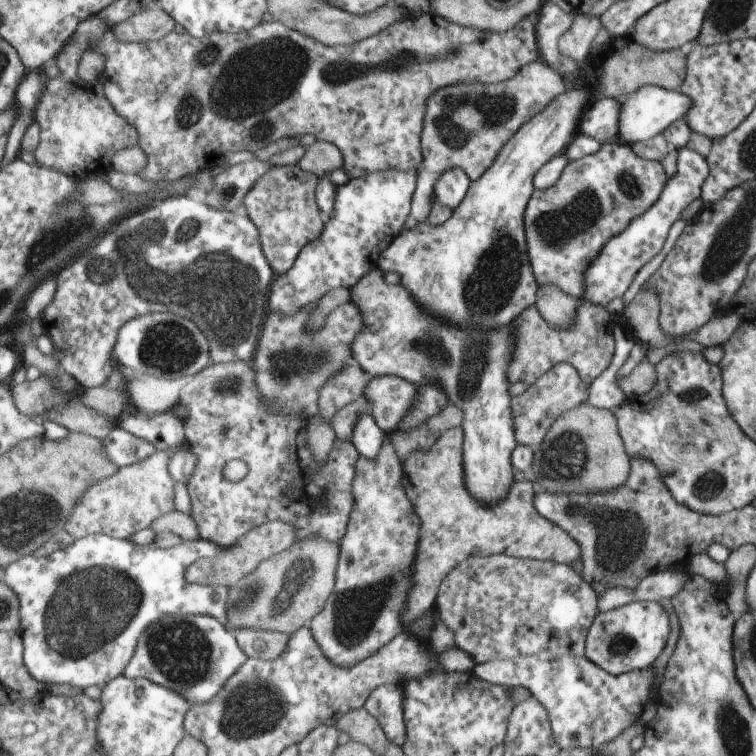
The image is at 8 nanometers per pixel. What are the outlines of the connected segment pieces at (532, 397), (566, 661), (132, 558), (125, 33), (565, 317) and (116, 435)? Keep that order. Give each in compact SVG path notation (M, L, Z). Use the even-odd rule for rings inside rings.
M561 363L553 367L535 383L527 386L523 393L512 398L512 411L514 412L514 432L518 438L518 444L535 449L546 439L546 433L551 424L569 412L571 408L577 408L579 404L585 403L589 386L578 370L569 364Z
M562 653L548 658L522 655L515 659L493 660L474 664L471 672L487 684L525 688L535 702L543 706L553 740L562 750L598 750L603 744L611 743L615 736L622 735L627 726L636 722L647 696L655 688L655 676L651 671L611 675L585 656L573 657Z
M95 534L75 540L63 550L56 549L37 558L27 555L6 568L4 582L21 598L21 635L26 641L26 664L39 682L68 684L84 689L88 686L104 688L115 678L124 675L127 664L134 659L139 641L147 628L171 616L208 615L223 621L229 614L229 590L223 586L189 584L184 580L185 568L200 557L211 557L227 547L209 540L183 541L177 546L161 550L154 544L142 546L130 539L107 534Z
M158 6L139 11L125 22L117 24L113 34L127 42L149 42L159 40L173 31L174 21Z
M543 284L537 286L538 298L534 307L538 310L547 324L559 330L567 330L573 324L573 316L577 314L579 302L571 296L563 294L557 286L553 284Z
M113 425L112 432L101 438L101 444L103 444L103 452L119 468L143 462L156 450L151 446L151 442L147 442L135 434L130 434L127 430L115 425Z

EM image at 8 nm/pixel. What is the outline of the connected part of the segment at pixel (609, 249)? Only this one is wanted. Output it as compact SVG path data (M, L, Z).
M685 147L677 150L675 174L668 178L667 188L663 188L663 200L659 200L659 204L655 204L651 212L645 212L639 220L635 220L635 224L631 224L627 232L623 231L609 240L603 247L602 254L587 268L586 295L583 296L585 301L603 307L614 298L621 297L640 268L660 252L670 226L680 218L687 204L700 196L701 186L709 176L705 159Z

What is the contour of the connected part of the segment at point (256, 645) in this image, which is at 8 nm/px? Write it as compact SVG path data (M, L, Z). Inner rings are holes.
M234 630L234 640L247 658L275 660L286 650L289 636L269 630Z

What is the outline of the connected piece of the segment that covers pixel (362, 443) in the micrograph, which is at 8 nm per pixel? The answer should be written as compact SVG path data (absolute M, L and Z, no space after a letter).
M357 414L357 420L351 432L353 434L351 434L350 444L357 450L358 456L373 460L381 450L383 436L386 434L377 428L375 420L367 414Z

